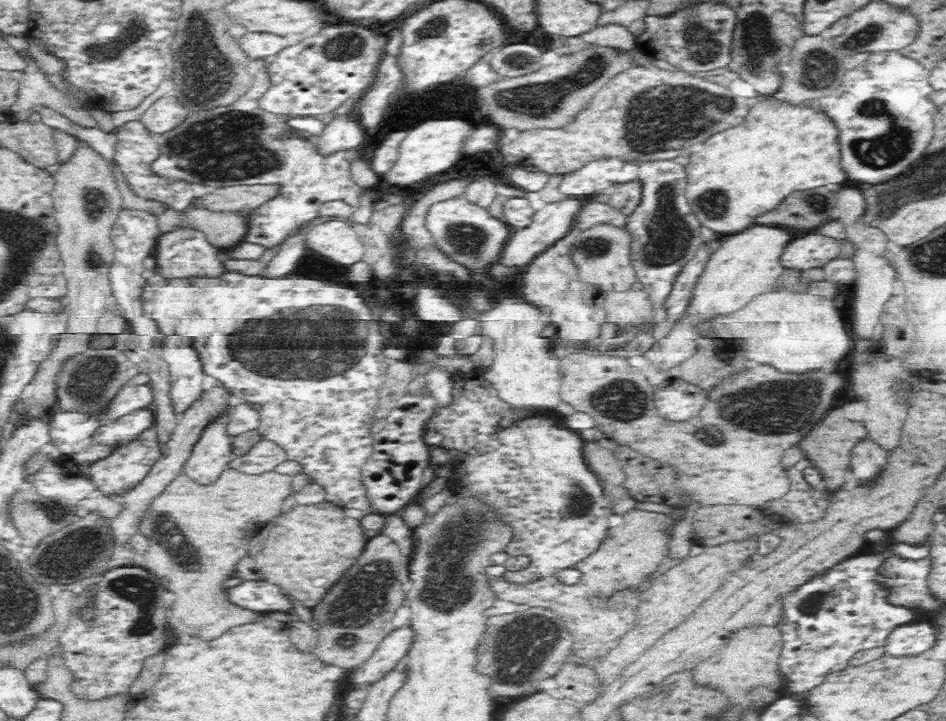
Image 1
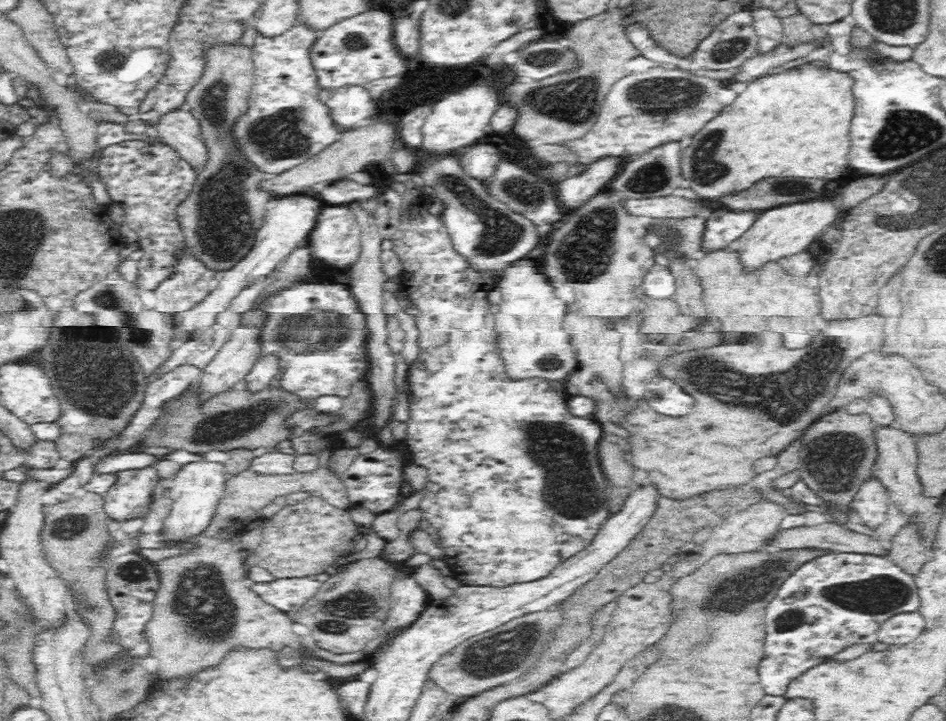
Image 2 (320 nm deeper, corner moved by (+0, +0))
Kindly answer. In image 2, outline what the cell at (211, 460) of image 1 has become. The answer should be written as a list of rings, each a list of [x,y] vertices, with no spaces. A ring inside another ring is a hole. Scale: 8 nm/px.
[[[205,457],[200,458],[198,462],[183,465],[173,477],[174,486],[164,490],[168,498],[172,500],[171,511],[161,529],[165,540],[177,542],[174,538],[190,538],[190,536],[199,535],[212,520],[219,500],[225,495],[226,479],[225,465],[209,462]]]

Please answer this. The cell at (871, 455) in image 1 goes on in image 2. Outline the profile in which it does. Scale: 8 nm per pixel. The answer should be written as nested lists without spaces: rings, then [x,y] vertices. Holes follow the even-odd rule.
[[[872,476],[860,483],[849,507],[856,510],[857,519],[862,524],[874,529],[886,518],[888,500],[886,485],[880,481],[880,478]]]

